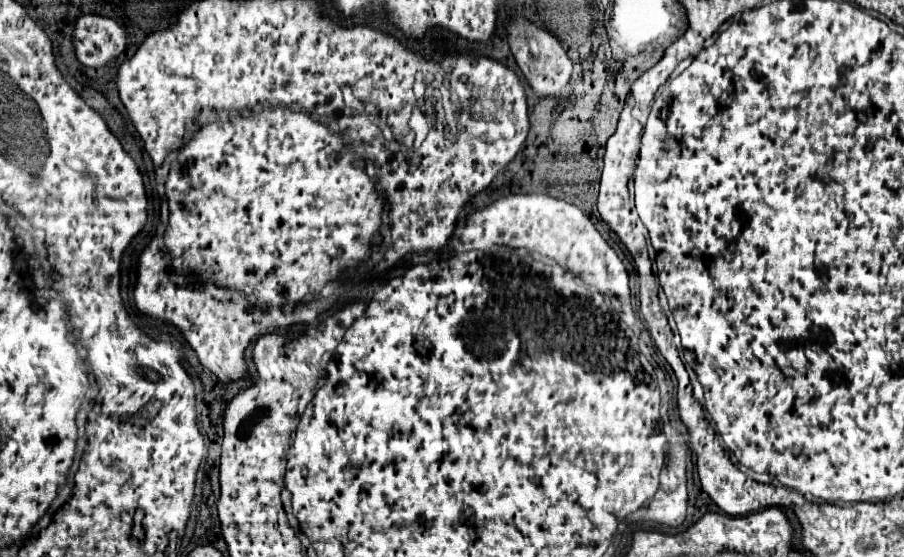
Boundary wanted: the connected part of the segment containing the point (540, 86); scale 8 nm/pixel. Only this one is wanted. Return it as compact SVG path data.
M513 20L509 24L507 32L509 32L509 46L517 60L517 66L523 72L529 86L535 90L535 94L559 98L561 92L565 90L565 86L569 84L571 72L573 72L573 62L569 60L567 52L559 44L559 40L551 32L531 26L527 20Z

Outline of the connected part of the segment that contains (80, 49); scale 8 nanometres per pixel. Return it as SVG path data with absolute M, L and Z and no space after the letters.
M99 14L79 16L73 36L77 60L91 68L109 64L127 48L125 30L115 20Z

